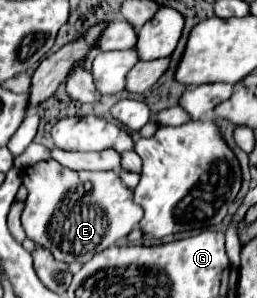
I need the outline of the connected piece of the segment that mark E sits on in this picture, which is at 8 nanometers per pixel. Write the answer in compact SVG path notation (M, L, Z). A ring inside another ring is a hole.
M47 159L23 171L27 201L23 227L29 239L49 249L57 261L85 263L95 253L127 237L139 225L143 209L133 201L133 191L125 187L115 171L71 171L61 163ZM57 213L57 247L49 239L49 227Z

